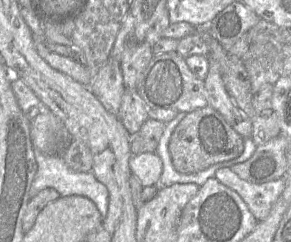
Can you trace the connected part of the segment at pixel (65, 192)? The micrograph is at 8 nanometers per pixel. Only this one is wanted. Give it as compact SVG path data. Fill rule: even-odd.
M36 148L35 157L38 168L30 189L31 198L46 188L56 190L60 197L83 196L96 205L105 219L109 204L108 190L92 171L75 172L66 165L62 156L45 155Z

